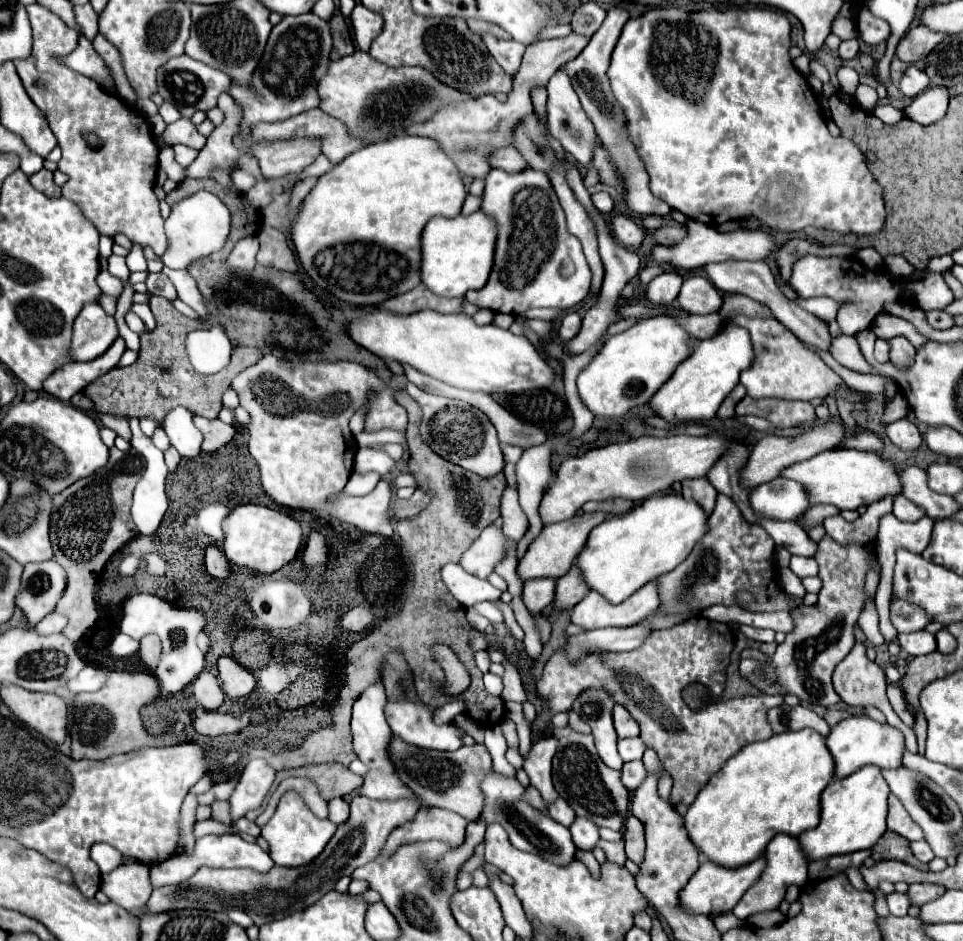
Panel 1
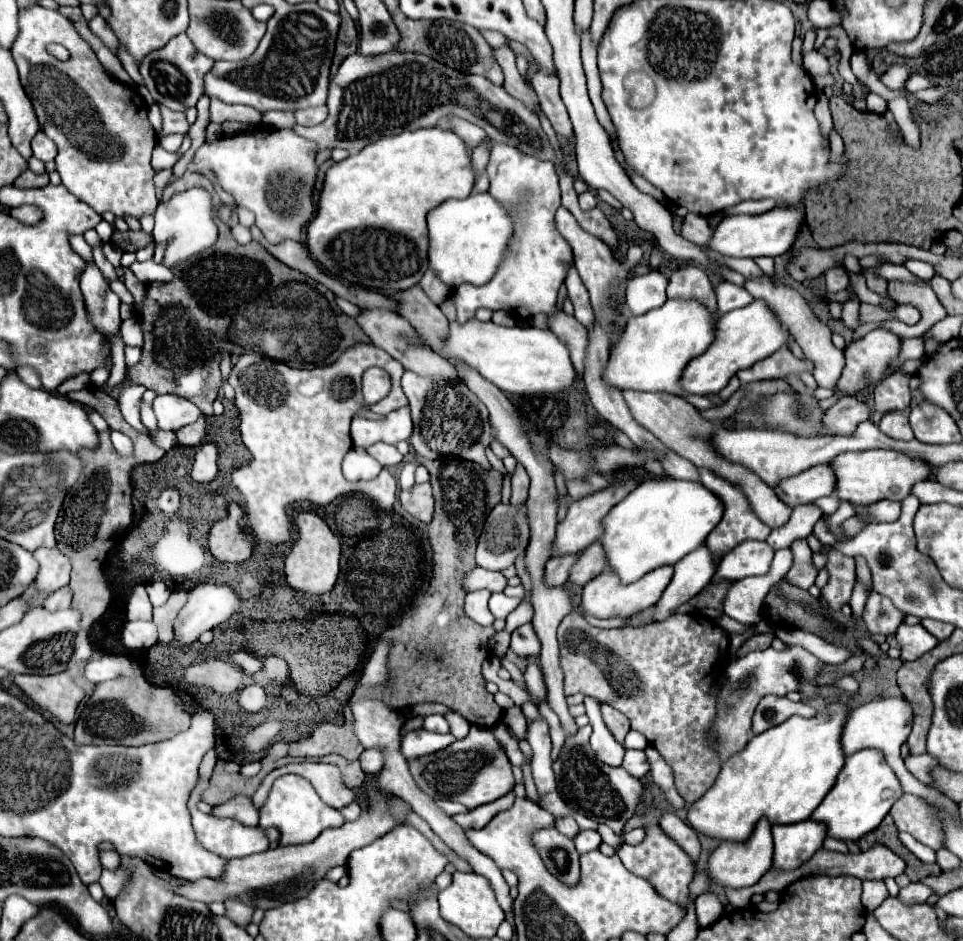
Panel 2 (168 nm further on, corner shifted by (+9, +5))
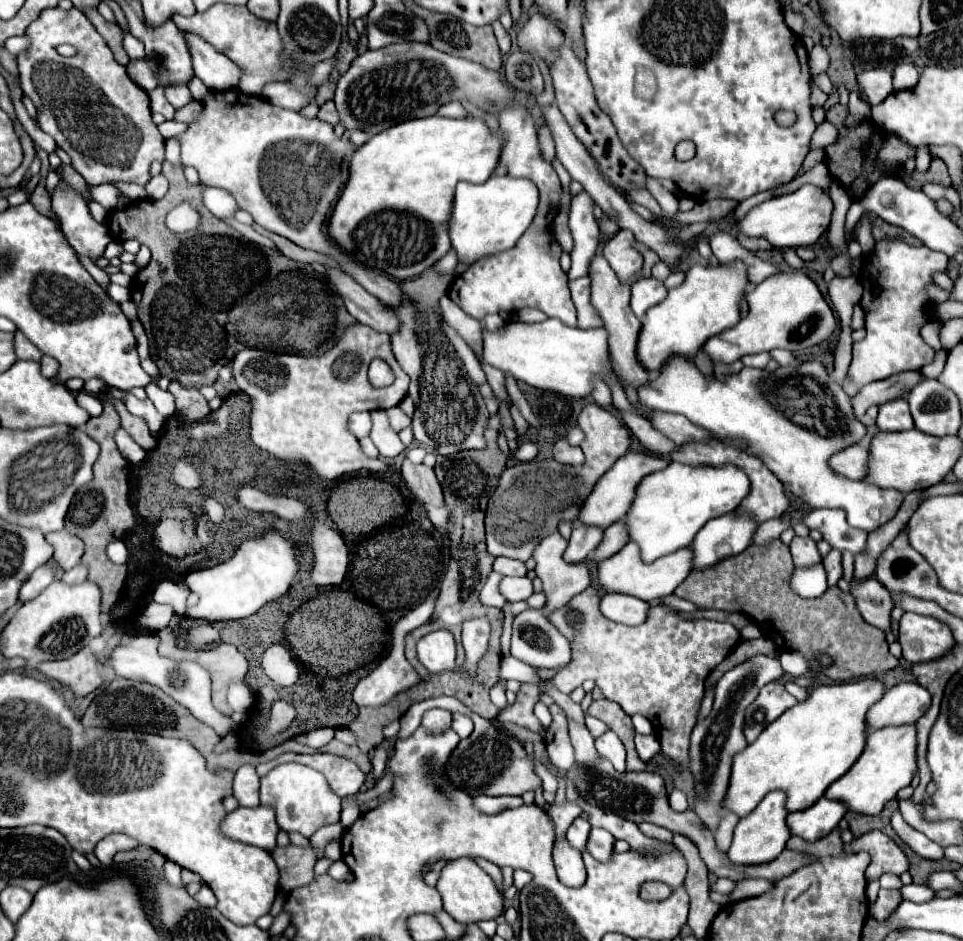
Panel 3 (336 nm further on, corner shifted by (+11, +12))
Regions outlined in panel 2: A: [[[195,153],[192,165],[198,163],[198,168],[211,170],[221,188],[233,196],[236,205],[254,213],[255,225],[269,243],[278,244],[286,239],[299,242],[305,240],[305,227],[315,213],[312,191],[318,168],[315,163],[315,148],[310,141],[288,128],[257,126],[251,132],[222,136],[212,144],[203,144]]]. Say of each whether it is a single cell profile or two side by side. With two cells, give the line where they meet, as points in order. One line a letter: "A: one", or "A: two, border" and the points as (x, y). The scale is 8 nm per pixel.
A: one

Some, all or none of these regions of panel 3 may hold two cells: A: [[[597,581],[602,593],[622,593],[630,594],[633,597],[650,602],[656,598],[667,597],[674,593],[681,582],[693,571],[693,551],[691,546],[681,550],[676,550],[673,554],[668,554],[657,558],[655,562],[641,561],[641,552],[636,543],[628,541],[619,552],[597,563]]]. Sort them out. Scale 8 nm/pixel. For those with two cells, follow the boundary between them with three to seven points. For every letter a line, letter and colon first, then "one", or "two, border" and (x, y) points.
A: one

